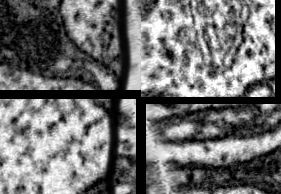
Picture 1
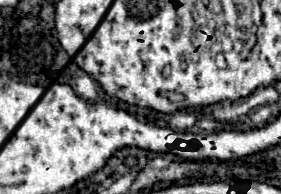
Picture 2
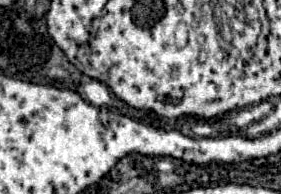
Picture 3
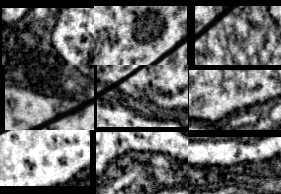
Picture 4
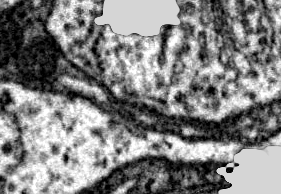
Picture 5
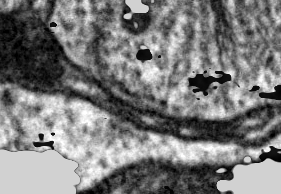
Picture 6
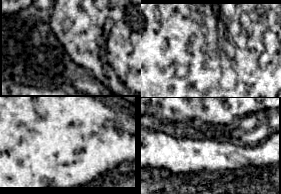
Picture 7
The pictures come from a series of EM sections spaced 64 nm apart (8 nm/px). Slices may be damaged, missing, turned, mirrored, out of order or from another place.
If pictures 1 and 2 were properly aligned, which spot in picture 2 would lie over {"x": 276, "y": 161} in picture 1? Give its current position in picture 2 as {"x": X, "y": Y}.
{"x": 280, "y": 154}

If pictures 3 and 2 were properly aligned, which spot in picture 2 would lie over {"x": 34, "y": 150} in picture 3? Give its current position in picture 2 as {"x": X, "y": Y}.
{"x": 25, "y": 144}

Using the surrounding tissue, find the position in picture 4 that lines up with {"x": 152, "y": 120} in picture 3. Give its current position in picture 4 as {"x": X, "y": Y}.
{"x": 151, "y": 110}

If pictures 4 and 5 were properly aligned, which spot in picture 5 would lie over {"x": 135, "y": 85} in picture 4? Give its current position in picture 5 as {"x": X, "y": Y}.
{"x": 136, "y": 94}

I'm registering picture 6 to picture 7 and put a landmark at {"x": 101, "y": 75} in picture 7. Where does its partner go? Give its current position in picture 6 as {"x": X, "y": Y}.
{"x": 99, "y": 77}

